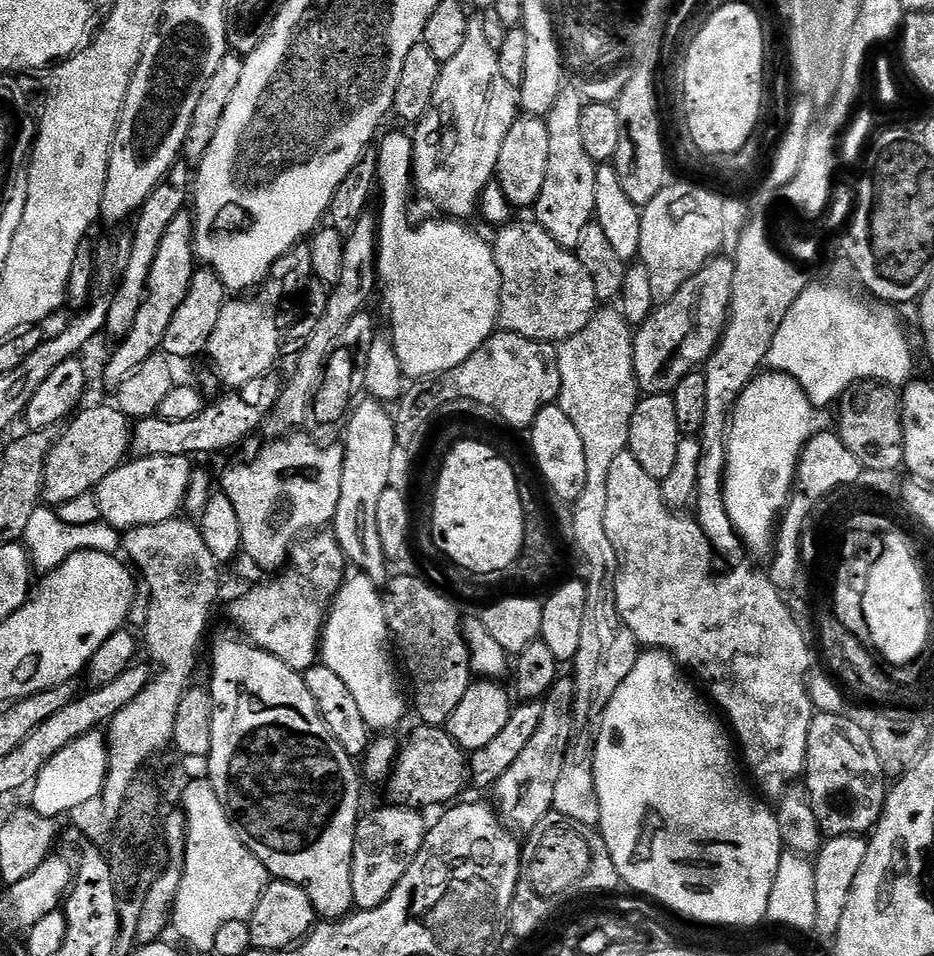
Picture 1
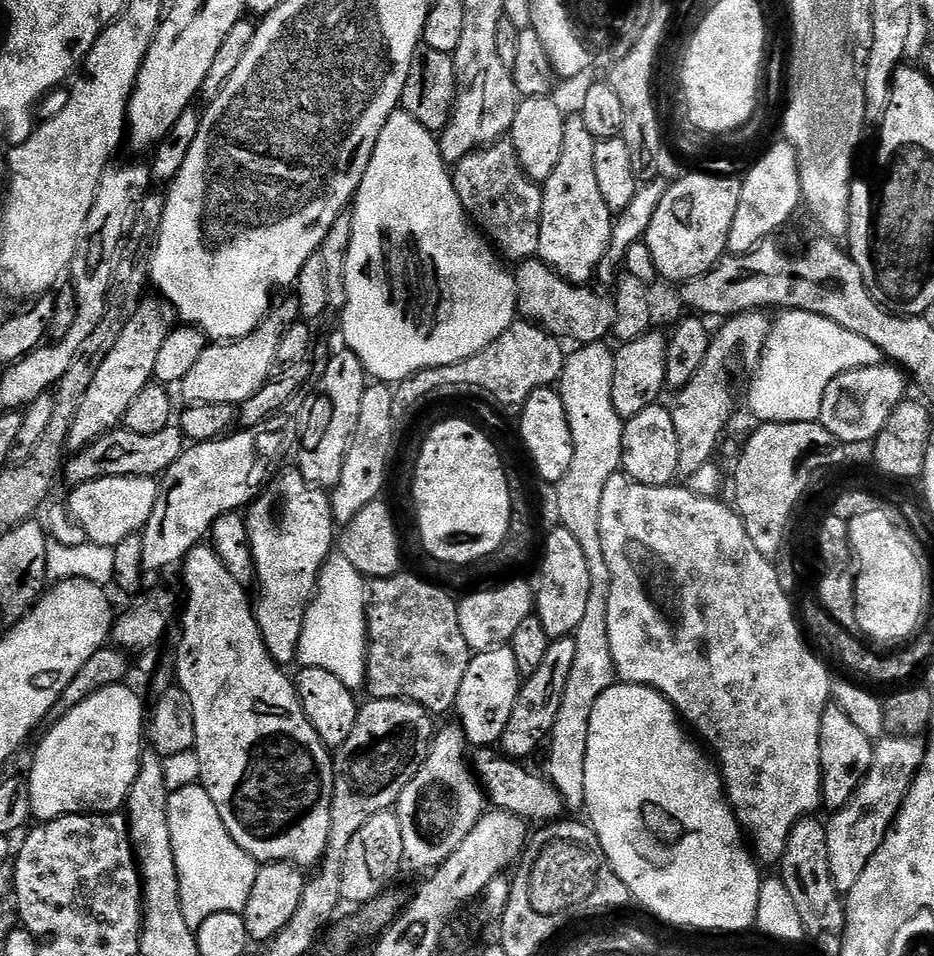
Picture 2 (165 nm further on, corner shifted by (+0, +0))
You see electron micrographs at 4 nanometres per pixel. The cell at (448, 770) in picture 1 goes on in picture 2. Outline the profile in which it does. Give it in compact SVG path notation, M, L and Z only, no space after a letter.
M484 746L474 756L474 772L482 785L482 791L489 801L492 800L497 809L512 812L522 817L525 822L532 826L543 826L553 823L565 815L564 799L562 794L548 781L547 775L531 772L524 768L523 763L510 760L503 754L497 754L491 747Z

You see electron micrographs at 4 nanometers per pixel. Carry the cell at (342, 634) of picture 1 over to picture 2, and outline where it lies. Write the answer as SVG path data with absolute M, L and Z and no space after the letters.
M338 550L333 551L322 566L320 578L316 581L316 594L306 610L306 618L302 622L302 638L298 642L298 660L305 668L321 668L330 670L340 681L353 690L365 687L368 679L368 597L369 581Z

